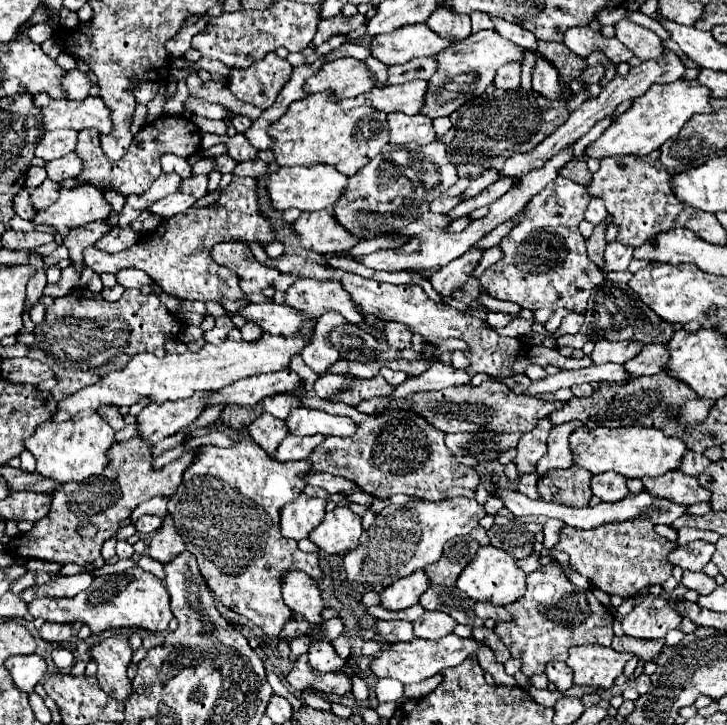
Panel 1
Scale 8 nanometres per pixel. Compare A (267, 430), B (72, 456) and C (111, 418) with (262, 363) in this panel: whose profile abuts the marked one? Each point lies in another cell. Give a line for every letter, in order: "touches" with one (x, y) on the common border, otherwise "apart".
A: apart
B: touches (73, 415)
C: touches (109, 403)

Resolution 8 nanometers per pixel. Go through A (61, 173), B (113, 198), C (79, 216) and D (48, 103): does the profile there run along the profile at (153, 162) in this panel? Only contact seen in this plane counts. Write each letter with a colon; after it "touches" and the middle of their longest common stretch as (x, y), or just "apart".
A: touches (82, 163)
B: touches (115, 190)
C: touches (93, 184)
D: touches (90, 129)

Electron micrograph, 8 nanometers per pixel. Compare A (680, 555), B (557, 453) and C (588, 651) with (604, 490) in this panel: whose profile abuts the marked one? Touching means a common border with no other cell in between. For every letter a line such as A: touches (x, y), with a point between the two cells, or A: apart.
A: apart
B: apart
C: apart

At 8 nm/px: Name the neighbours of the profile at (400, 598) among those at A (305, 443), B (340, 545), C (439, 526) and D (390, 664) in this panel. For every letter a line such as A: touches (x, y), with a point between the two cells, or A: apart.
A: apart
B: apart
C: touches (402, 577)
D: apart

